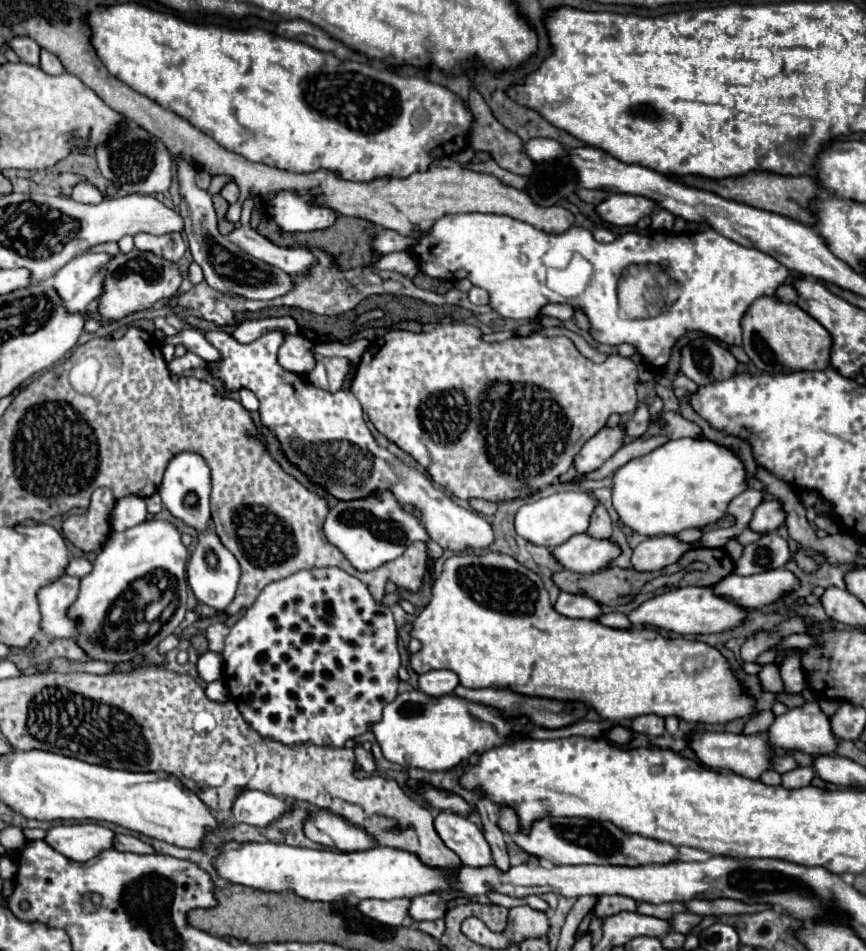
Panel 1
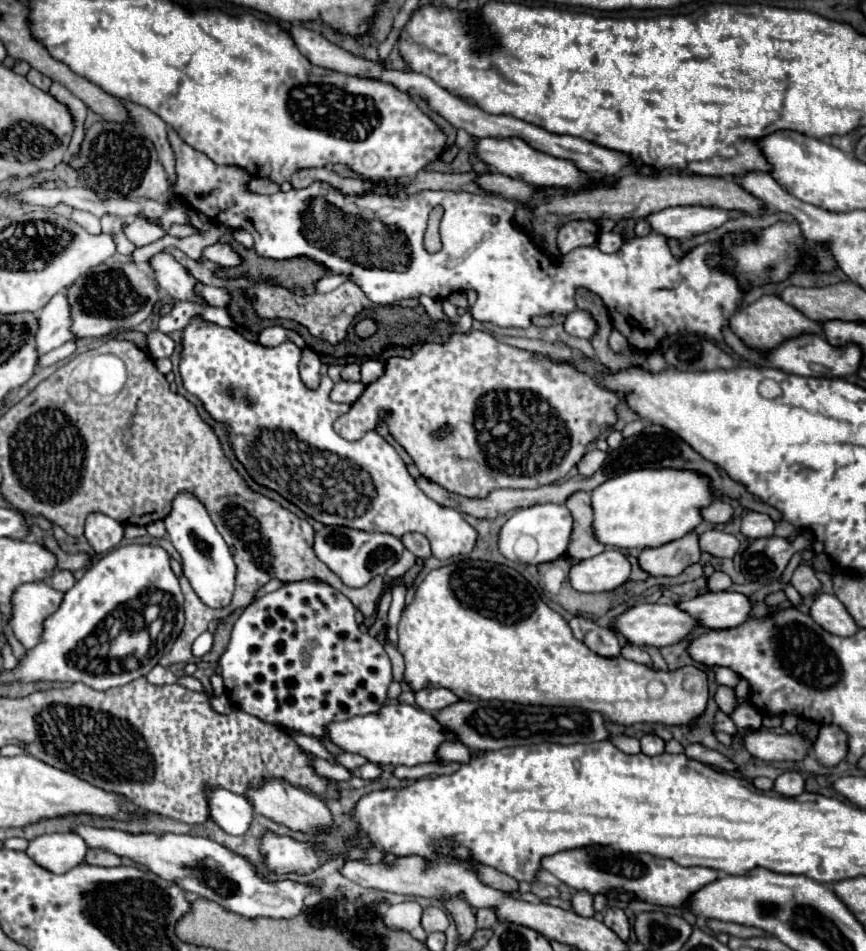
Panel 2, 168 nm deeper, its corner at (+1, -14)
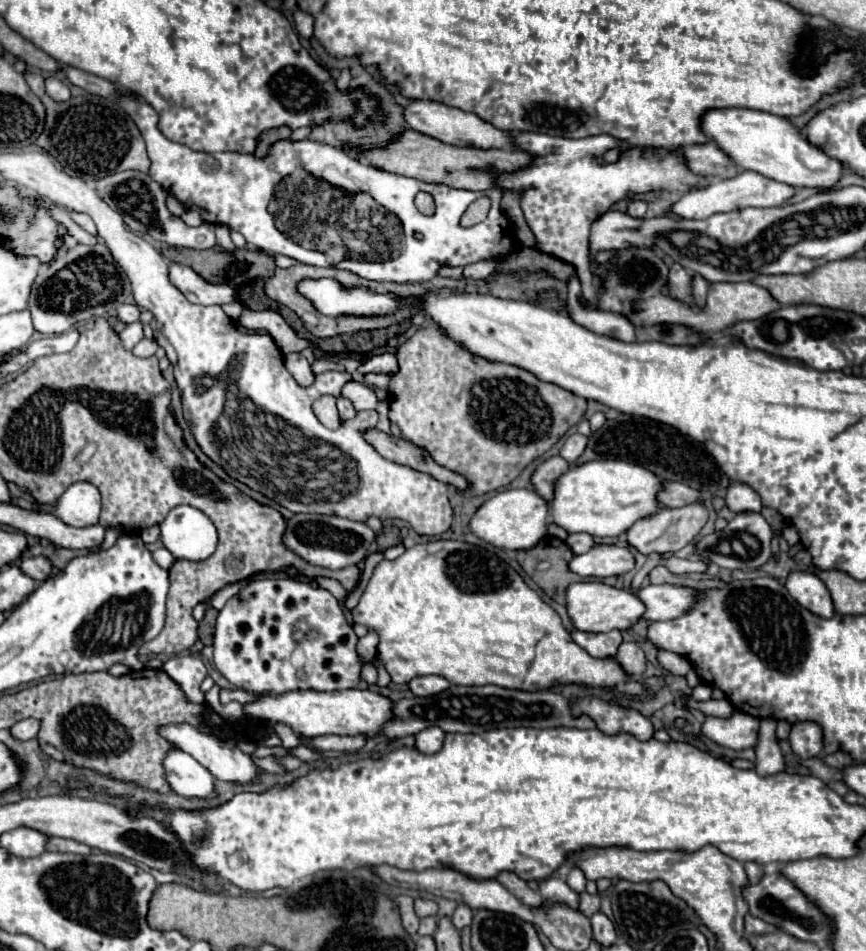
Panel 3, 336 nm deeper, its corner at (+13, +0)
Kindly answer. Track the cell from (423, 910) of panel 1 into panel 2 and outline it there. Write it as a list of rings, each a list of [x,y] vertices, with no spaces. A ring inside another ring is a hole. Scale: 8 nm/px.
[[[429,906],[423,910],[423,918],[421,918],[421,924],[425,928],[425,932],[443,932],[447,930],[449,926],[449,918],[445,914],[445,910],[441,908],[435,908],[435,906]]]

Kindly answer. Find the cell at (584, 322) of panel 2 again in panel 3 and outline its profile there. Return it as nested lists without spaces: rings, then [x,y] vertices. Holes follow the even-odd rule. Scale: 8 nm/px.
[[[573,274],[569,278],[569,294],[567,294],[569,316],[573,322],[585,326],[595,334],[619,338],[621,342],[635,342],[635,328],[625,316],[615,312],[593,312],[583,308],[579,304],[579,292],[581,292],[581,284],[577,280],[577,274]]]

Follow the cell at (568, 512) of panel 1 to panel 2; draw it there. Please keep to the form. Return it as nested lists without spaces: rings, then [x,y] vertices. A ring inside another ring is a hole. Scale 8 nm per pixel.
[[[537,504],[531,508],[515,510],[513,516],[503,524],[499,534],[499,550],[505,558],[521,564],[543,564],[553,562],[567,552],[567,544],[571,542],[571,512],[567,512],[567,506],[559,504]]]

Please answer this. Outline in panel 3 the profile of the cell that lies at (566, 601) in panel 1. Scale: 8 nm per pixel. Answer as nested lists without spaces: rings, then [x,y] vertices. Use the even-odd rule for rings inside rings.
[[[573,630],[573,640],[585,648],[593,658],[615,658],[619,644],[623,642],[619,630],[611,630],[607,634],[593,634],[593,632],[579,632]]]

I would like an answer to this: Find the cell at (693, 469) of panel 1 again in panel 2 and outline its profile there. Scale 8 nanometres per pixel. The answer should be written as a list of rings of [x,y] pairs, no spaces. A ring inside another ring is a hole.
[[[641,468],[625,472],[603,482],[591,492],[595,510],[595,538],[605,546],[623,550],[659,548],[671,540],[679,540],[693,532],[703,516],[699,512],[715,500],[711,492],[711,480],[699,476],[699,472],[683,472],[679,468]]]

